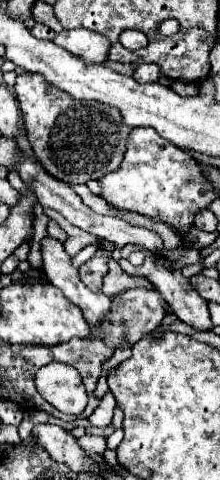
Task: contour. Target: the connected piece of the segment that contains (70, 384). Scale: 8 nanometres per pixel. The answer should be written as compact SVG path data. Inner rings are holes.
M52 362L36 374L36 388L40 396L64 414L78 416L86 404L88 394L76 368Z

